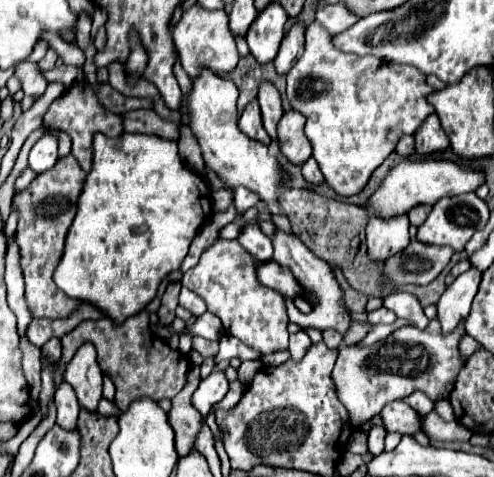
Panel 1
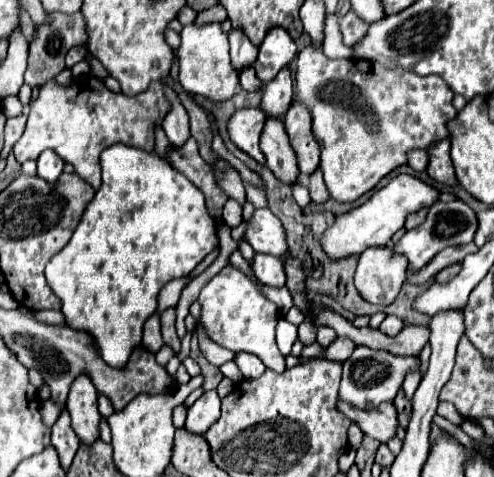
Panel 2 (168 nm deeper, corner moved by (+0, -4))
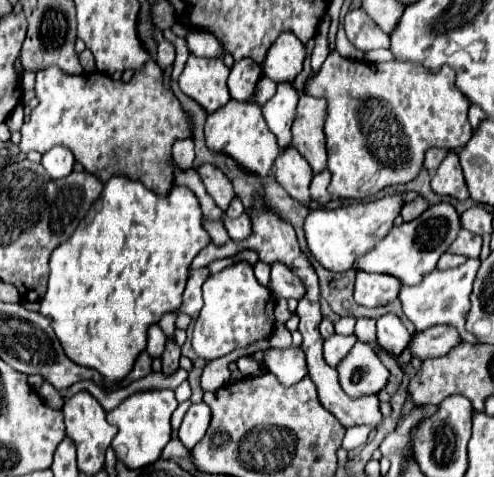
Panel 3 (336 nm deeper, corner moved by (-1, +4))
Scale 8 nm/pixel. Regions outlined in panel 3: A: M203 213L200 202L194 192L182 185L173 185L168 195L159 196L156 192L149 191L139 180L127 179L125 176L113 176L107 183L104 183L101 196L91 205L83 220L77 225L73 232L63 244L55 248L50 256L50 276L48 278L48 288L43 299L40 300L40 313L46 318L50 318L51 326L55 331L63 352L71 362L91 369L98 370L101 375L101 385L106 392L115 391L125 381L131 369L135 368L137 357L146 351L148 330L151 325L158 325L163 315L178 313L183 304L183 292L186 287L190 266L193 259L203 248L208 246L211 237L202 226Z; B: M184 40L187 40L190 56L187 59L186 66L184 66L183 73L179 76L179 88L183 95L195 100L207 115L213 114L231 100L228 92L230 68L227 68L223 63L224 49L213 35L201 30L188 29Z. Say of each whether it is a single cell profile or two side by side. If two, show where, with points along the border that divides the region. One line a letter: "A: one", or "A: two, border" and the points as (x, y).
A: one
B: two, border (190, 55), (206, 57), (221, 59)

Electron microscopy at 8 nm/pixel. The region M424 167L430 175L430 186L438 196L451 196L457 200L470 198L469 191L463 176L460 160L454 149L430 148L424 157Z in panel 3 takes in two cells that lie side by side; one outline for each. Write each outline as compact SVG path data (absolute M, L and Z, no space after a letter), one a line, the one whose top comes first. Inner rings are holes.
M430 148L430 150L425 154L424 167L428 170L430 177L436 174L441 162L443 162L443 159L448 156L448 151L448 149Z
M454 149L448 151L436 174L430 177L430 186L438 196L451 196L457 200L470 198L460 160Z

